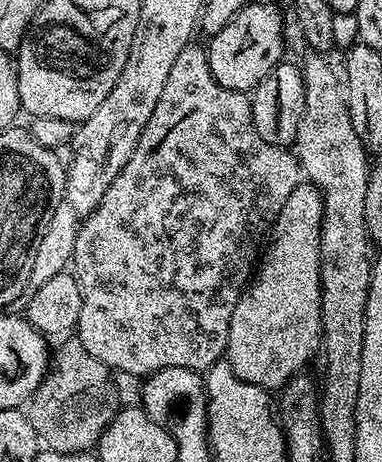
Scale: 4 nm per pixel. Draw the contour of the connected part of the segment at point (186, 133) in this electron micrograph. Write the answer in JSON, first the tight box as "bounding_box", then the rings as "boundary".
{"bounding_box":[71,43,303,379],"boundary":[[[190,43],[183,47],[183,51],[179,51],[179,56],[175,59],[175,64],[171,66],[167,83],[163,86],[163,95],[159,95],[159,103],[155,103],[155,111],[151,111],[151,119],[147,119],[147,127],[143,127],[143,135],[139,135],[139,143],[131,159],[123,167],[123,171],[115,175],[115,183],[107,187],[107,195],[103,195],[97,210],[84,218],[83,224],[78,228],[71,269],[83,291],[83,308],[79,311],[76,340],[81,341],[83,347],[87,347],[87,351],[91,351],[91,355],[95,355],[95,359],[102,361],[111,371],[122,369],[138,379],[144,379],[149,374],[158,373],[167,367],[207,371],[216,361],[225,357],[235,303],[239,303],[245,286],[255,272],[259,261],[258,250],[262,248],[267,234],[272,230],[279,211],[283,211],[283,203],[287,203],[291,191],[295,191],[302,177],[303,170],[296,156],[288,148],[267,143],[263,135],[259,135],[253,118],[250,94],[220,85],[211,73],[208,52],[202,46],[200,49],[197,43]]]}

